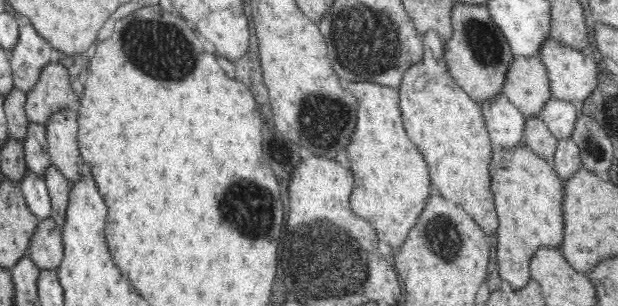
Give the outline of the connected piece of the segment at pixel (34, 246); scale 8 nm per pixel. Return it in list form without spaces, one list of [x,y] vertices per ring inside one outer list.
[[[48,216],[41,219],[31,237],[30,255],[39,269],[57,270],[63,256],[60,226]]]

